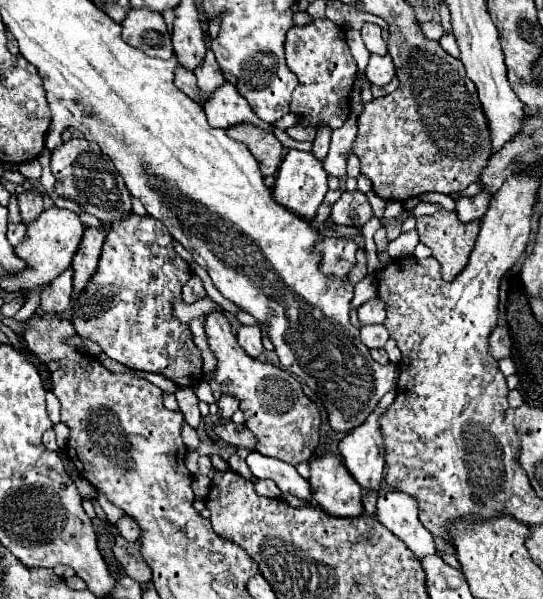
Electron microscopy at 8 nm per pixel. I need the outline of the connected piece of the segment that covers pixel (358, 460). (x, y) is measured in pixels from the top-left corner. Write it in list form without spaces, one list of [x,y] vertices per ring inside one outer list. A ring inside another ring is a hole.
[[[388,391],[382,397],[378,409],[366,419],[366,423],[350,431],[340,441],[340,455],[344,459],[344,465],[362,487],[362,493],[380,489],[384,475],[384,447],[382,435],[378,431],[378,417],[390,407],[394,397],[396,393]]]

